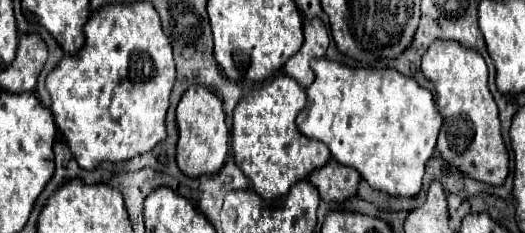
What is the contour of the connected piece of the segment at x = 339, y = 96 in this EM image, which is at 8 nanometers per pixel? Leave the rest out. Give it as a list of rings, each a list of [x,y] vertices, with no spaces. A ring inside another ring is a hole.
[[[314,59],[316,81],[306,89],[308,103],[298,115],[298,129],[324,141],[332,157],[358,169],[376,191],[414,197],[422,189],[426,161],[434,155],[442,117],[432,93],[394,69],[348,69],[330,59]]]

